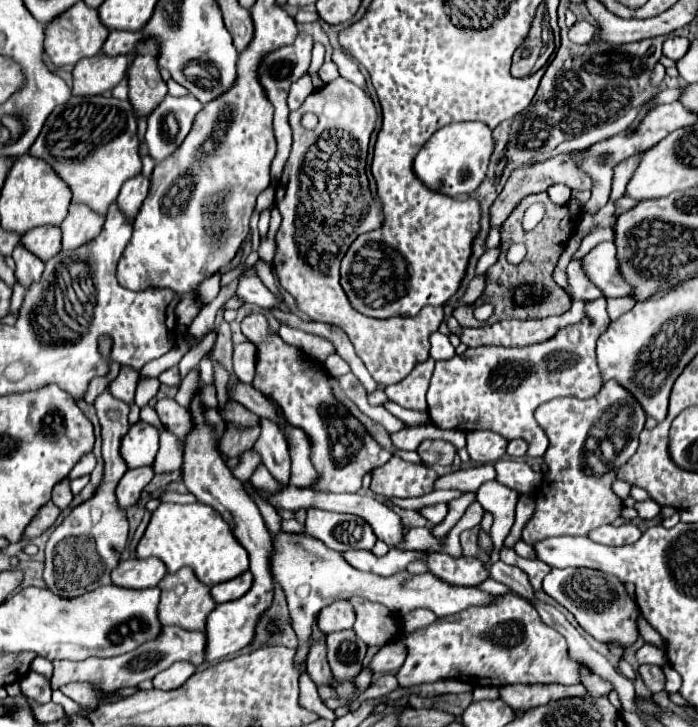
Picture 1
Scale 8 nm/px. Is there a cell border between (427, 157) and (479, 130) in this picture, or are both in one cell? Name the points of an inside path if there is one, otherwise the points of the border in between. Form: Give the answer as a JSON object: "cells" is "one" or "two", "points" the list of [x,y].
{"cells":"one","points":[[423,168]]}

